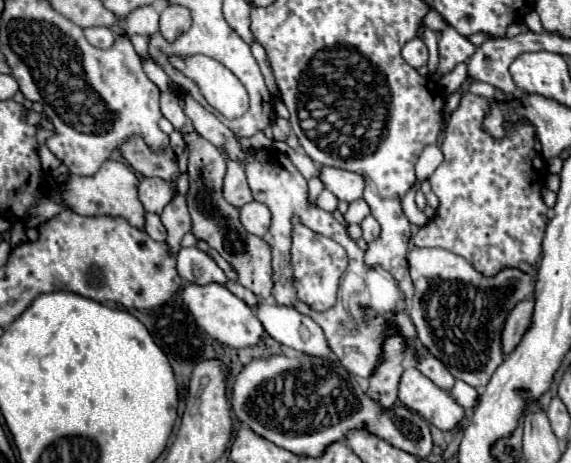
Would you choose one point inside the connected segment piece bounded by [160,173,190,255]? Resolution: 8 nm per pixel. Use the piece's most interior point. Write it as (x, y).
(175, 218)

